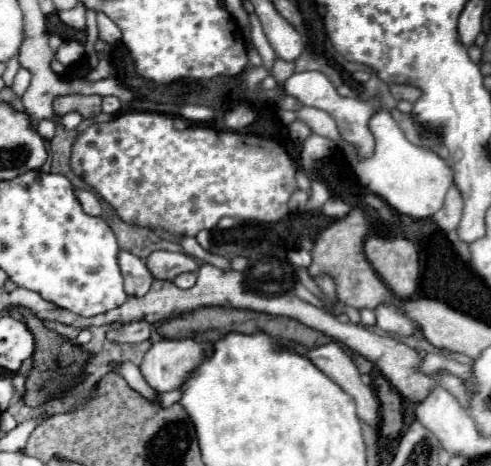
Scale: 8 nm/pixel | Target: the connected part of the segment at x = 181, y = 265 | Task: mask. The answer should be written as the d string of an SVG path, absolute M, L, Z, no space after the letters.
M153 251L147 257L147 269L155 279L175 279L179 273L195 271L199 263L185 255L185 253L171 253L171 251Z

